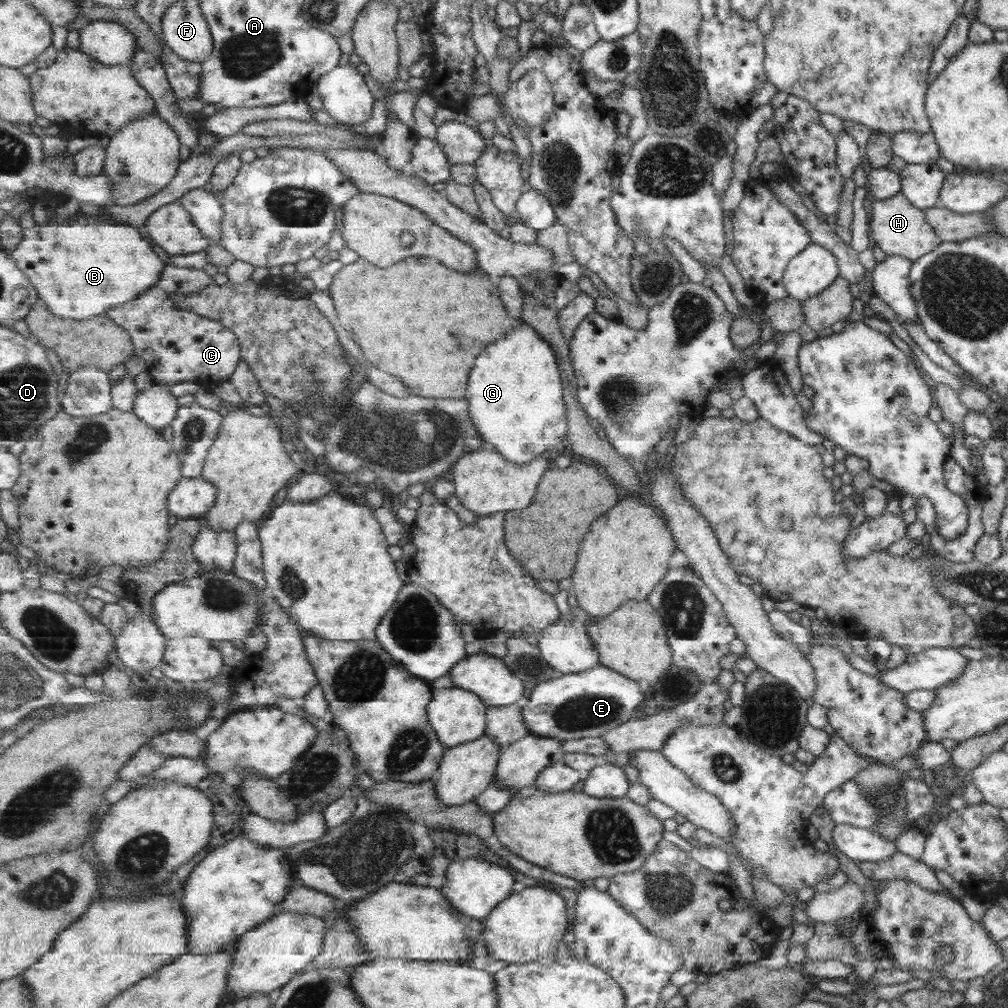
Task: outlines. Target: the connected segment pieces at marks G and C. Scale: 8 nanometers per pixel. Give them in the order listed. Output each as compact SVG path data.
M519 321L515 332L493 342L471 372L471 386L466 392L471 420L490 447L496 448L509 462L529 464L549 448L568 442L569 423L564 399L561 369L553 347L528 323Z
M166 264L159 282L137 298L114 306L106 315L131 335L134 352L147 364L154 382L173 385L194 382L211 389L215 384L230 381L242 361L238 336L217 319L210 319L176 304L177 295L199 292L214 284L203 270Z

